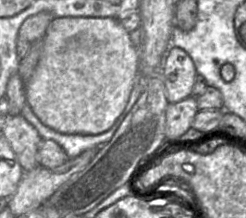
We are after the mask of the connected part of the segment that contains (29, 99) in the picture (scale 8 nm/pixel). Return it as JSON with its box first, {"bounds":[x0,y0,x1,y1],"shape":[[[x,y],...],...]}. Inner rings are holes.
{"bounds":[25,18,139,135],"shape":[[[54,18],[42,38],[37,66],[25,84],[26,103],[47,127],[61,134],[97,135],[109,130],[124,111],[139,76],[139,50],[120,19]]]}

